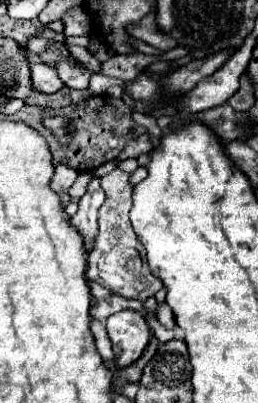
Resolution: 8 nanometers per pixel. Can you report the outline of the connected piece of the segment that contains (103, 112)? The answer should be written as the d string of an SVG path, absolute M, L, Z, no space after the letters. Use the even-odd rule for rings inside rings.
M96 95L92 99L86 99L82 103L66 107L66 117L72 117L76 121L76 135L72 137L72 143L68 147L60 147L58 141L50 135L50 131L40 125L40 119L52 117L52 115L54 115L52 109L24 107L24 109L18 111L18 121L30 125L34 131L38 131L46 139L46 143L48 143L48 147L52 151L54 165L68 165L68 167L72 167L78 173L94 171L96 167L116 159L118 153L124 149L124 145L128 141L132 141L132 139L136 139L136 137L146 133L146 127L134 123L132 109L122 99L114 99L110 95Z

